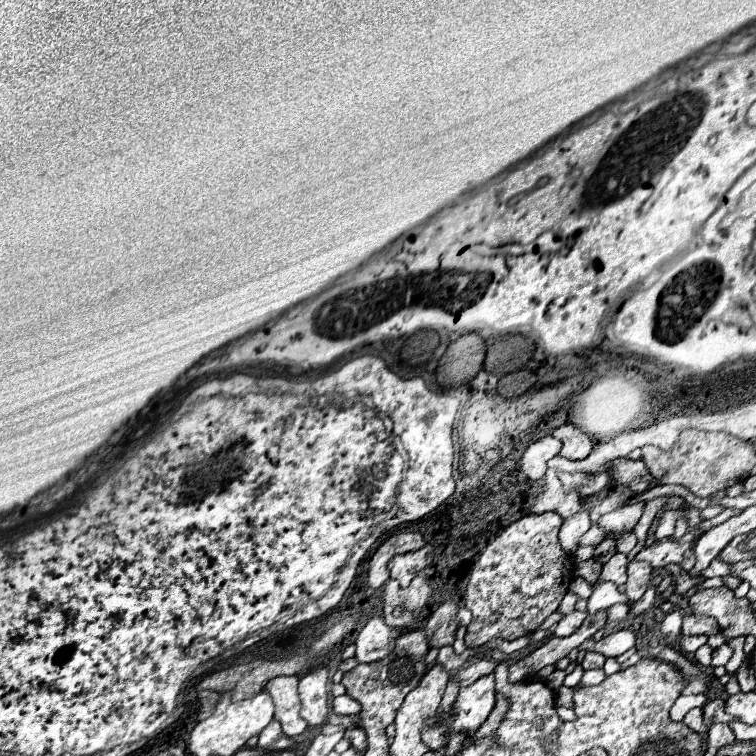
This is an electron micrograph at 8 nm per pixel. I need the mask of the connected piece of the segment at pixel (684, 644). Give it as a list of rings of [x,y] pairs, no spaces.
[[[684,635],[680,639],[680,649],[684,653],[696,653],[696,649],[702,647],[706,641],[708,641],[708,635],[692,635],[692,637],[690,635]]]

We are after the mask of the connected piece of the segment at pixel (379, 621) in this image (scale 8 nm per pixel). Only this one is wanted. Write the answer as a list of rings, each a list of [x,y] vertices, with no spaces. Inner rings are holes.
[[[372,617],[360,631],[356,639],[356,661],[372,663],[386,657],[394,649],[394,641],[400,631],[388,627],[382,617]]]

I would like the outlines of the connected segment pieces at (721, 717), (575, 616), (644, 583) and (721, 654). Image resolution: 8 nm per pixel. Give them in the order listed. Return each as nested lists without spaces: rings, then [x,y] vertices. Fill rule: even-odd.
[[[716,697],[704,705],[704,721],[738,721],[724,711],[724,699]]]
[[[572,611],[570,615],[566,615],[566,617],[556,625],[554,635],[556,635],[556,637],[570,637],[574,631],[580,629],[580,625],[584,623],[586,617],[588,617],[586,611]]]
[[[630,561],[628,563],[628,581],[626,581],[626,593],[630,597],[630,603],[636,603],[648,589],[650,585],[650,573],[652,567],[648,567],[648,563],[644,561]]]
[[[722,645],[722,647],[714,649],[714,653],[712,653],[712,663],[710,663],[710,667],[726,665],[730,657],[732,657],[732,647],[730,647],[730,645]]]

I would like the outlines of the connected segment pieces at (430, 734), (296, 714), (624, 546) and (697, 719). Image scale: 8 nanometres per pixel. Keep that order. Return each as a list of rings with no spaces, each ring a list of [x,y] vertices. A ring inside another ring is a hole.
[[[484,675],[470,687],[462,687],[458,693],[458,701],[454,703],[452,715],[436,717],[438,725],[430,727],[422,733],[422,741],[430,747],[430,751],[438,751],[450,739],[450,735],[466,729],[472,735],[494,709],[494,675]]]
[[[274,677],[268,681],[266,691],[272,695],[276,713],[274,719],[282,723],[282,731],[288,737],[300,735],[308,723],[300,717],[300,699],[298,699],[298,677]]]
[[[624,533],[622,537],[618,537],[616,539],[616,549],[620,551],[620,553],[624,553],[624,555],[628,555],[634,547],[636,547],[636,535],[634,533]]]
[[[692,709],[692,711],[688,711],[686,713],[686,717],[684,717],[684,723],[690,727],[690,729],[694,729],[696,733],[700,733],[704,739],[702,739],[702,755],[706,753],[706,747],[708,747],[708,743],[706,743],[706,737],[708,737],[708,725],[704,725],[704,721],[702,721],[702,709]]]

